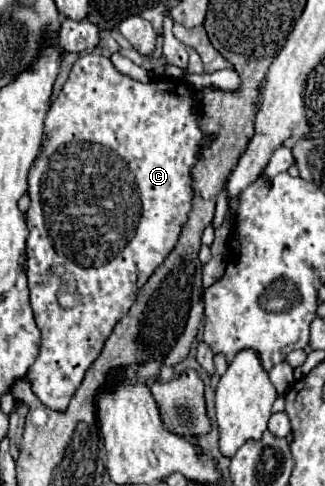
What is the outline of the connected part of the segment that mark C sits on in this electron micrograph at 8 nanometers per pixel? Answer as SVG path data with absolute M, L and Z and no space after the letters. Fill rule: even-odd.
M88 53L88 55L82 55L74 63L74 67L68 75L68 81L64 83L60 95L54 99L54 103L50 105L50 109L46 113L40 153L38 153L34 165L30 167L30 175L28 175L28 195L32 199L32 205L26 213L26 223L28 223L28 229L30 229L30 237L28 237L28 243L26 243L28 287L30 287L32 309L34 309L34 315L36 315L36 325L42 333L42 345L40 345L40 353L38 353L34 365L28 369L26 379L32 383L32 391L38 395L38 399L44 405L48 405L50 409L64 411L68 407L74 391L78 389L78 385L84 379L84 373L88 371L88 367L94 363L94 359L102 351L102 345L106 343L106 337L112 333L118 319L122 319L128 313L130 305L134 303L134 297L138 295L138 289L148 281L150 273L154 273L154 269L168 257L170 249L174 249L174 245L178 241L180 229L186 223L186 217L188 217L188 211L190 211L190 201L192 201L190 169L198 159L200 145L204 145L204 141L206 141L204 133L198 127L200 111L196 111L196 109L198 109L196 99L192 97L192 91L184 81L180 81L180 79L156 79L152 83L140 83L140 81L134 81L134 79L122 75L120 71L116 71L108 57ZM54 263L64 263L66 273L58 275L52 269ZM64 279L78 279L80 301L72 309L62 309L58 305L58 299L56 299L58 289L60 289Z

